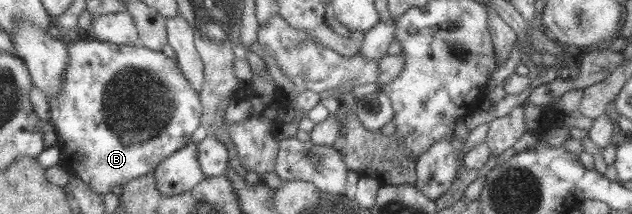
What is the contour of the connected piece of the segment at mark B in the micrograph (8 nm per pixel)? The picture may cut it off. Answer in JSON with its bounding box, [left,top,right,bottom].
[49,35,204,194]

